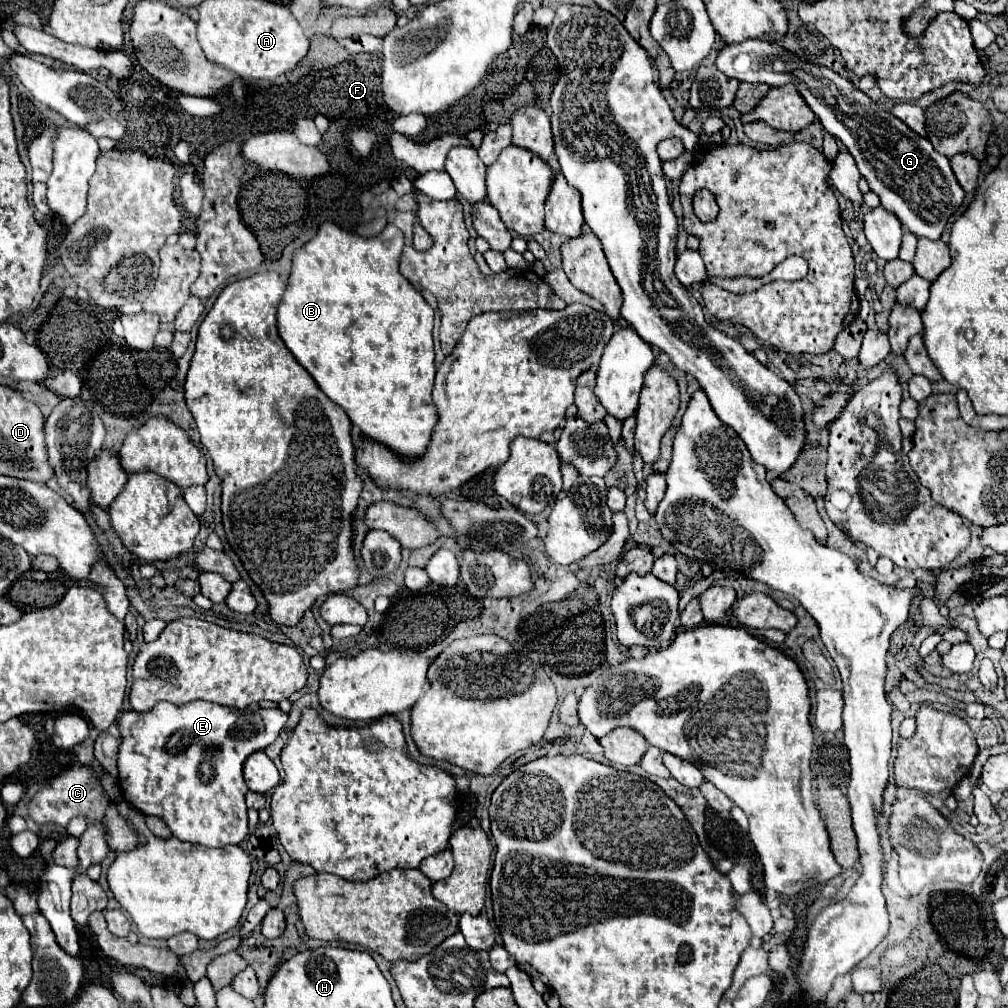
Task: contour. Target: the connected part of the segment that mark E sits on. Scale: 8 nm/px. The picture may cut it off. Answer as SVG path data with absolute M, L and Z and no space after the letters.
M192 701L190 705L170 705L170 703L158 703L152 711L148 713L136 713L136 711L126 711L120 721L120 733L122 733L122 743L120 743L120 751L118 751L118 779L120 779L120 789L124 793L124 799L136 807L138 811L142 811L144 815L156 815L160 819L166 821L166 825L172 829L174 837L178 837L180 841L188 841L188 843L198 843L204 847L222 847L222 845L240 845L244 841L244 837L248 835L248 817L246 817L246 803L244 803L244 795L248 791L244 777L242 777L242 763L246 761L246 757L254 751L266 749L268 745L272 745L276 741L276 737L280 735L282 727L288 721L288 713L284 713L282 709L244 709L244 711L234 711L234 709L226 709L220 705L210 705L208 701Z

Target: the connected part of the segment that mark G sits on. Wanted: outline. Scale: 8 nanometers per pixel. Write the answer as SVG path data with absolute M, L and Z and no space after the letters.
M756 39L726 45L718 53L716 67L738 81L768 83L770 87L794 83L824 129L842 141L856 159L862 177L880 197L882 207L892 211L916 237L940 239L948 219L964 201L964 189L952 173L950 159L940 155L926 137L918 137L898 117L872 103L866 93L856 89L846 77L822 65L814 67L806 61L788 61L786 51L778 45Z

